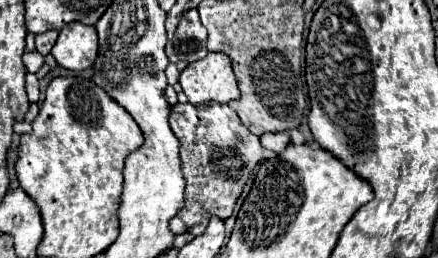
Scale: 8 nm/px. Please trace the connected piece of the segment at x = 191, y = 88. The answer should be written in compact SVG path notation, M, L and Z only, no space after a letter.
M209 52L203 60L189 64L181 72L179 82L191 104L229 102L239 98L231 60L223 52Z

